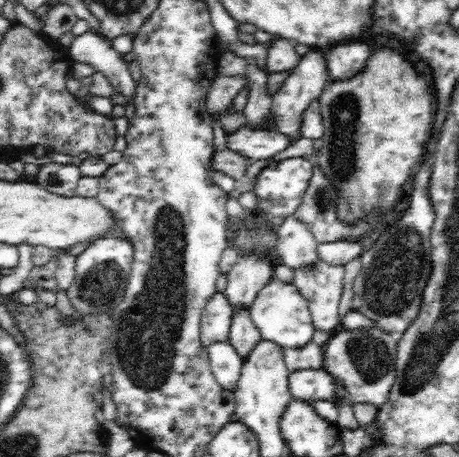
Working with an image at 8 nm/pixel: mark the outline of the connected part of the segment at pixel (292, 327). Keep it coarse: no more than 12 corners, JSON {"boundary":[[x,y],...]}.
{"boundary":[[272,276],[250,306],[261,338],[308,345],[306,298]]}

